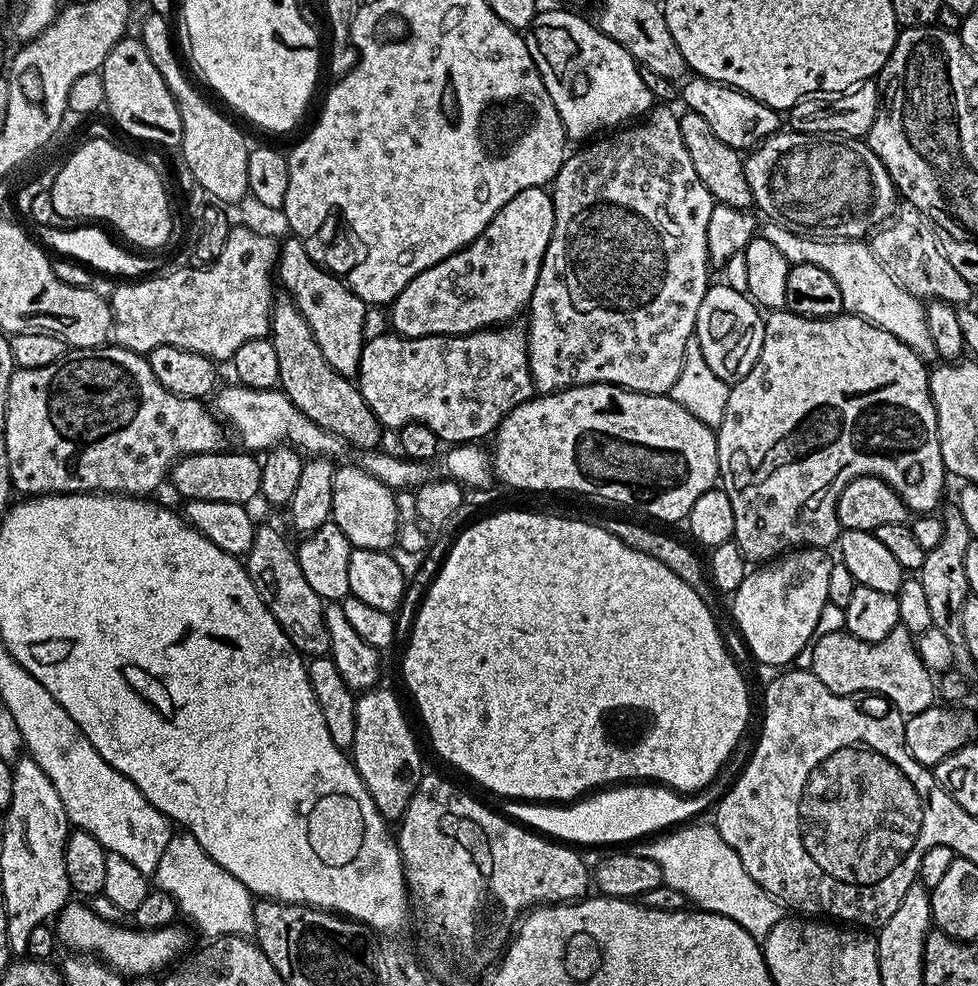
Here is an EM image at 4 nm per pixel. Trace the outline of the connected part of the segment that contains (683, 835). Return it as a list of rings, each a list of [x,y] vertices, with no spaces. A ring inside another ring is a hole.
[[[692,822],[667,834],[657,835],[651,841],[652,845],[648,845],[648,842],[641,843],[639,855],[649,856],[658,862],[664,883],[674,886],[674,890],[682,890],[685,898],[697,909],[730,918],[751,936],[768,936],[782,918],[780,901],[774,899],[765,888],[758,886],[750,874],[746,874],[742,858],[738,858],[733,848],[726,846],[716,827],[711,823],[696,823],[700,822]]]

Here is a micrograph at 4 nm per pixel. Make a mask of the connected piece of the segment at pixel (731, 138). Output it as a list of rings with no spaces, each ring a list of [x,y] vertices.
[[[695,74],[689,75],[683,81],[682,87],[685,104],[683,107],[700,115],[710,125],[710,130],[714,130],[714,135],[726,142],[726,146],[737,150],[751,150],[765,136],[781,131],[782,116],[777,109],[750,98],[737,88],[730,88],[726,84],[719,84],[716,80],[707,80],[706,77]]]

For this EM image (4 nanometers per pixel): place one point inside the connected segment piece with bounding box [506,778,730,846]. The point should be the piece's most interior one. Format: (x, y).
(616, 814)

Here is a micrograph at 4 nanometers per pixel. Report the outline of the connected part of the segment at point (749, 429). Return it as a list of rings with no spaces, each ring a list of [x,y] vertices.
[[[772,310],[764,316],[764,337],[758,362],[754,362],[746,378],[735,381],[729,387],[726,414],[722,414],[722,422],[719,428],[715,429],[720,467],[718,480],[725,494],[730,498],[730,506],[734,509],[734,539],[745,561],[768,562],[789,550],[805,548],[824,550],[829,547],[827,544],[835,545],[842,531],[836,517],[838,494],[842,494],[844,487],[859,476],[876,476],[879,480],[885,480],[896,490],[904,505],[913,513],[932,514],[941,507],[940,495],[944,492],[946,469],[942,462],[942,450],[938,438],[936,407],[928,389],[930,368],[929,365],[924,364],[927,363],[913,348],[894,338],[894,334],[874,326],[868,320],[863,320],[861,316],[841,314],[819,320],[809,316],[799,316],[787,310]]]

